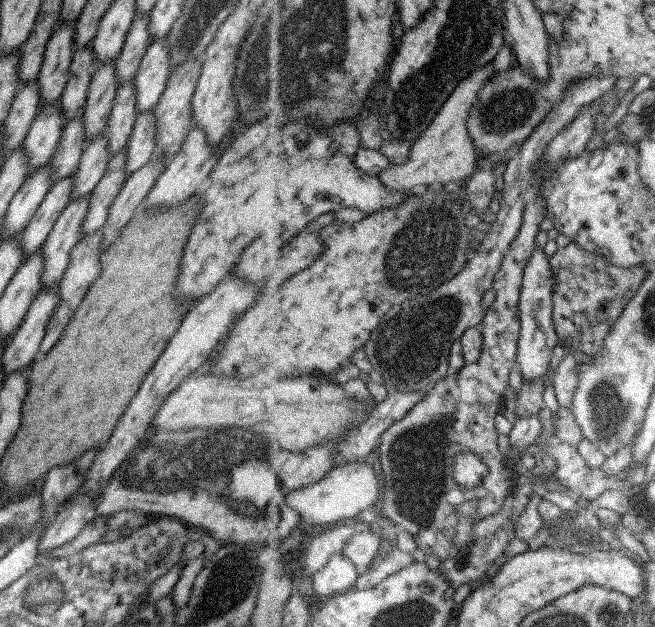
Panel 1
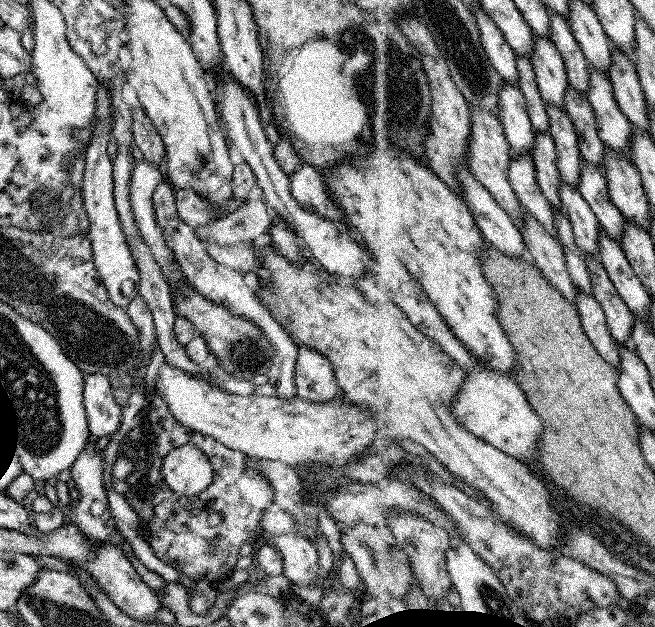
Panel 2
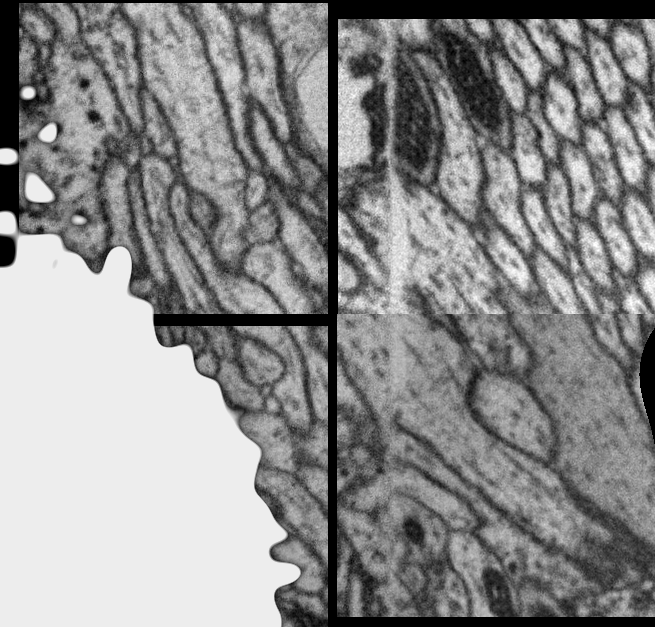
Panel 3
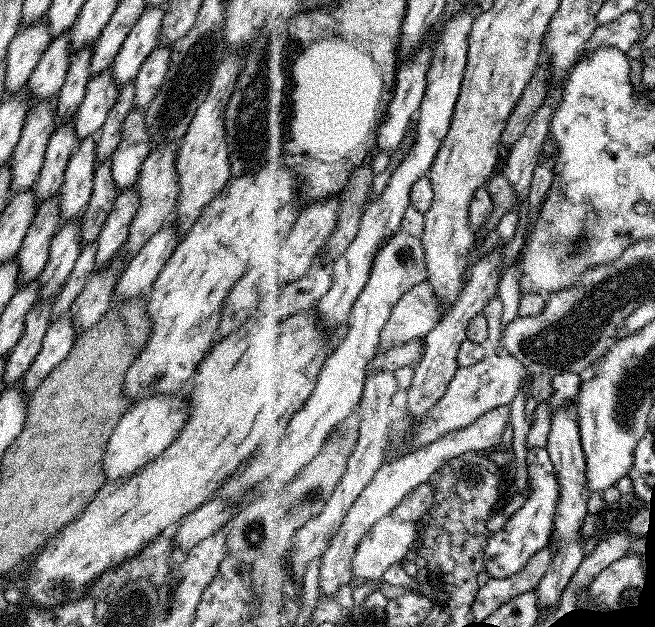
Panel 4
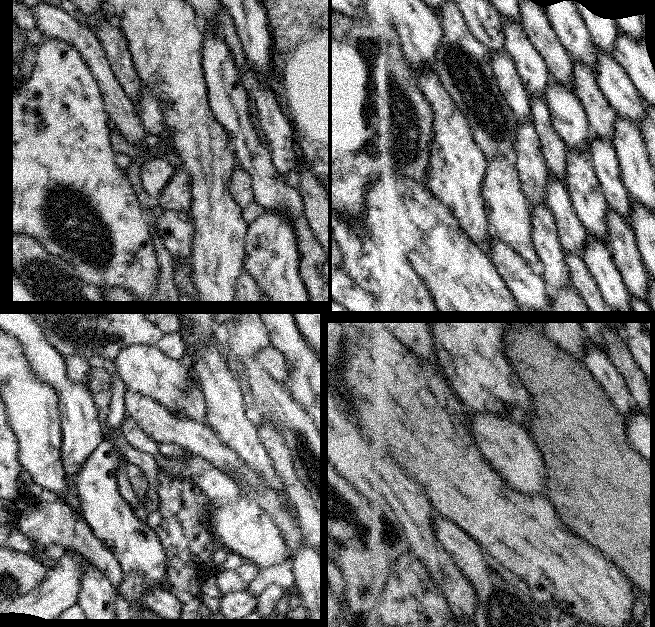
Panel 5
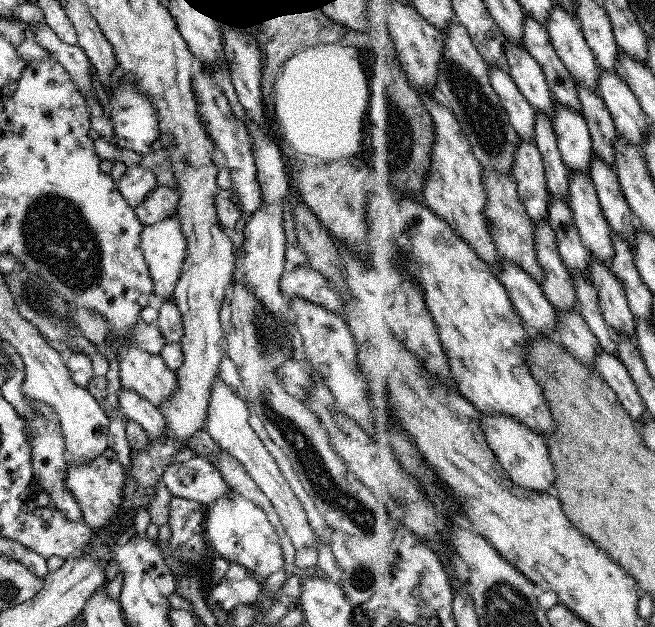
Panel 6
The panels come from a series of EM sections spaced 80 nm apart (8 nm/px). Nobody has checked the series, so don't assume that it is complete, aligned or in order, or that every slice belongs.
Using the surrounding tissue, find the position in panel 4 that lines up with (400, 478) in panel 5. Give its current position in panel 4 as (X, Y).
(248, 469)

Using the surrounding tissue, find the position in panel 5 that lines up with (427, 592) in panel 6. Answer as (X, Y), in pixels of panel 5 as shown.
(421, 601)

